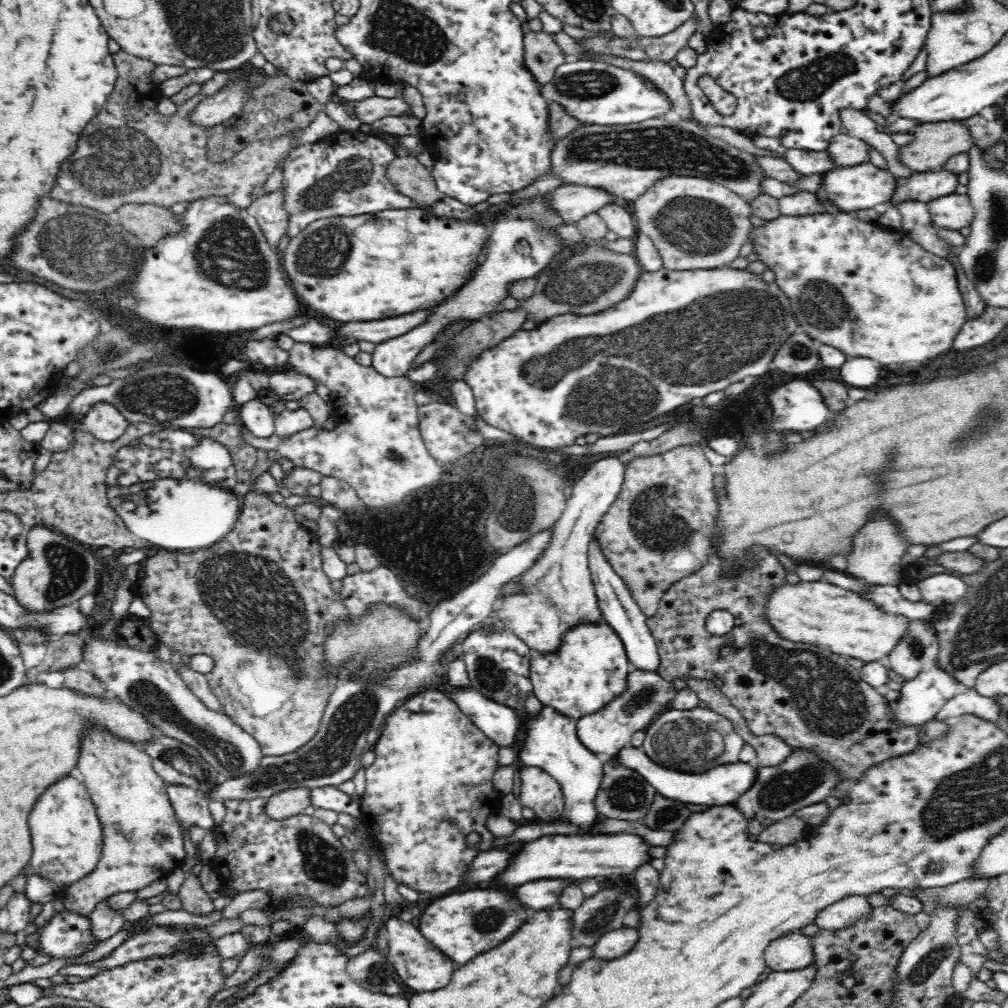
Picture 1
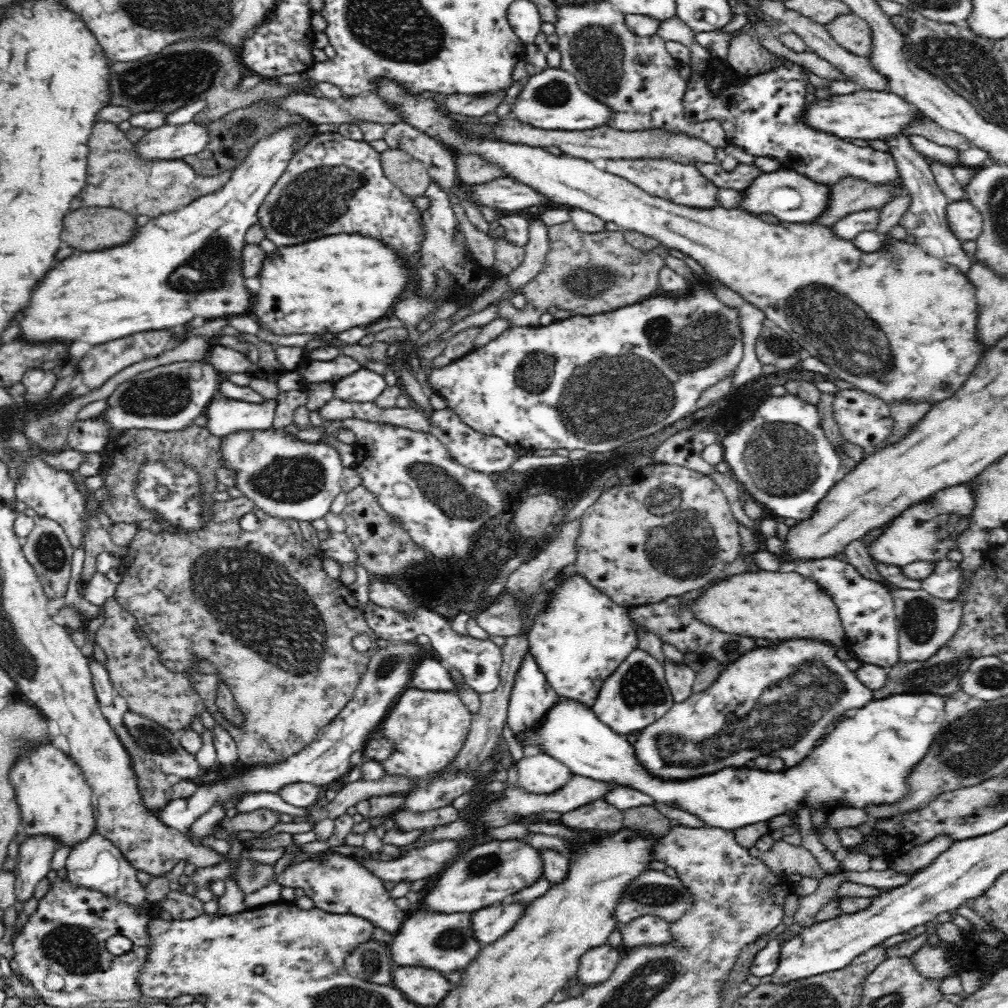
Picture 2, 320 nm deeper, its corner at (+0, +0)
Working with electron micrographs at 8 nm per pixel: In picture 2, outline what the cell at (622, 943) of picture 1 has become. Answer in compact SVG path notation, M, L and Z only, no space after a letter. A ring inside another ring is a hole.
M608 943L588 950L579 962L576 978L578 984L594 986L610 978L616 965L622 960L621 947L612 947Z

